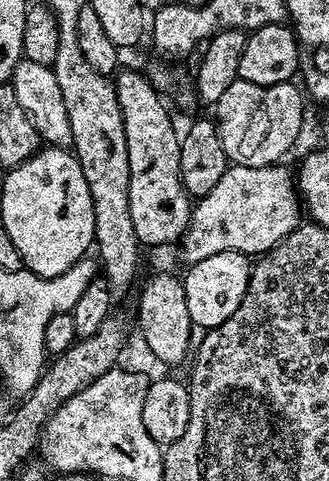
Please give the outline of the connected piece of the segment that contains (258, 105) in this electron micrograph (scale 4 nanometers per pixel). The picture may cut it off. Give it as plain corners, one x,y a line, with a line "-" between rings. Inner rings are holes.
237,78
226,88
214,106
214,119
231,163
255,168
273,167
295,144
304,122
305,97
294,85
288,81
264,87

